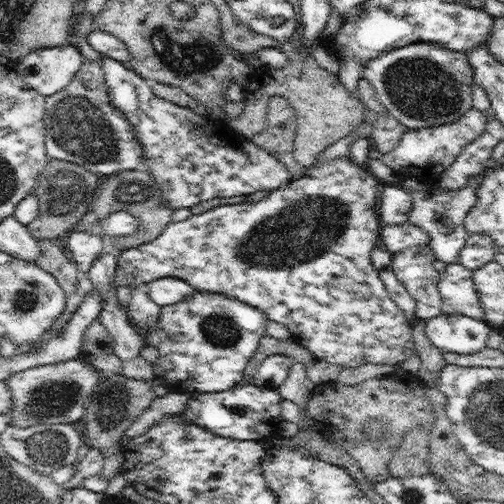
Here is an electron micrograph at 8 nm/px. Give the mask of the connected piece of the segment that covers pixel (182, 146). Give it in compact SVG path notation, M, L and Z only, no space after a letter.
M103 56L100 60L111 103L126 115L135 128L135 135L143 148L144 169L153 176L155 183L163 190L163 203L170 209L193 207L213 198L232 198L253 192L270 192L279 186L286 186L294 179L279 157L254 144L235 131L227 121L215 120L208 115L196 114L191 108L174 104L159 97L150 88L149 81L138 76L117 60Z

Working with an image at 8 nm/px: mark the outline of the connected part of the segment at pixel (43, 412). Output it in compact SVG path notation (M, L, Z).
M81 355L64 363L36 366L14 374L7 383L11 392L9 424L28 428L37 424L57 426L82 421L86 405L90 402L90 393L102 377Z

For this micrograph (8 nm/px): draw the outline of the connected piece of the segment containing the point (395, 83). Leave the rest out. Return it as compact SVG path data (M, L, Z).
M416 42L384 52L362 68L362 76L374 87L379 101L408 129L432 128L450 124L474 108L472 83L474 71L464 51L454 51L430 42Z

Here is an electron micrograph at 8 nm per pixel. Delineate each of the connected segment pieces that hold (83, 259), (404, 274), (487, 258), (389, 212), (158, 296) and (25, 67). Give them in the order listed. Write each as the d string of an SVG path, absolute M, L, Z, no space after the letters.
M73 230L67 236L65 246L71 254L70 258L76 262L80 275L86 275L92 268L96 256L106 250L108 245L100 235L92 236L86 231Z
M410 248L400 252L394 251L392 254L391 270L414 299L417 317L428 320L441 316L444 313L438 294L441 272L434 268L437 258L432 248Z
M472 233L464 244L457 262L474 272L476 269L495 260L496 245L492 237L484 234Z
M397 183L387 184L379 196L379 220L382 225L400 225L408 223L412 206L412 197L400 189Z
M159 277L150 281L145 287L150 300L161 308L167 305L182 303L186 296L194 295L196 290L191 284L174 277Z
M66 42L59 47L34 50L12 65L34 90L49 97L71 83L83 61L80 49Z

